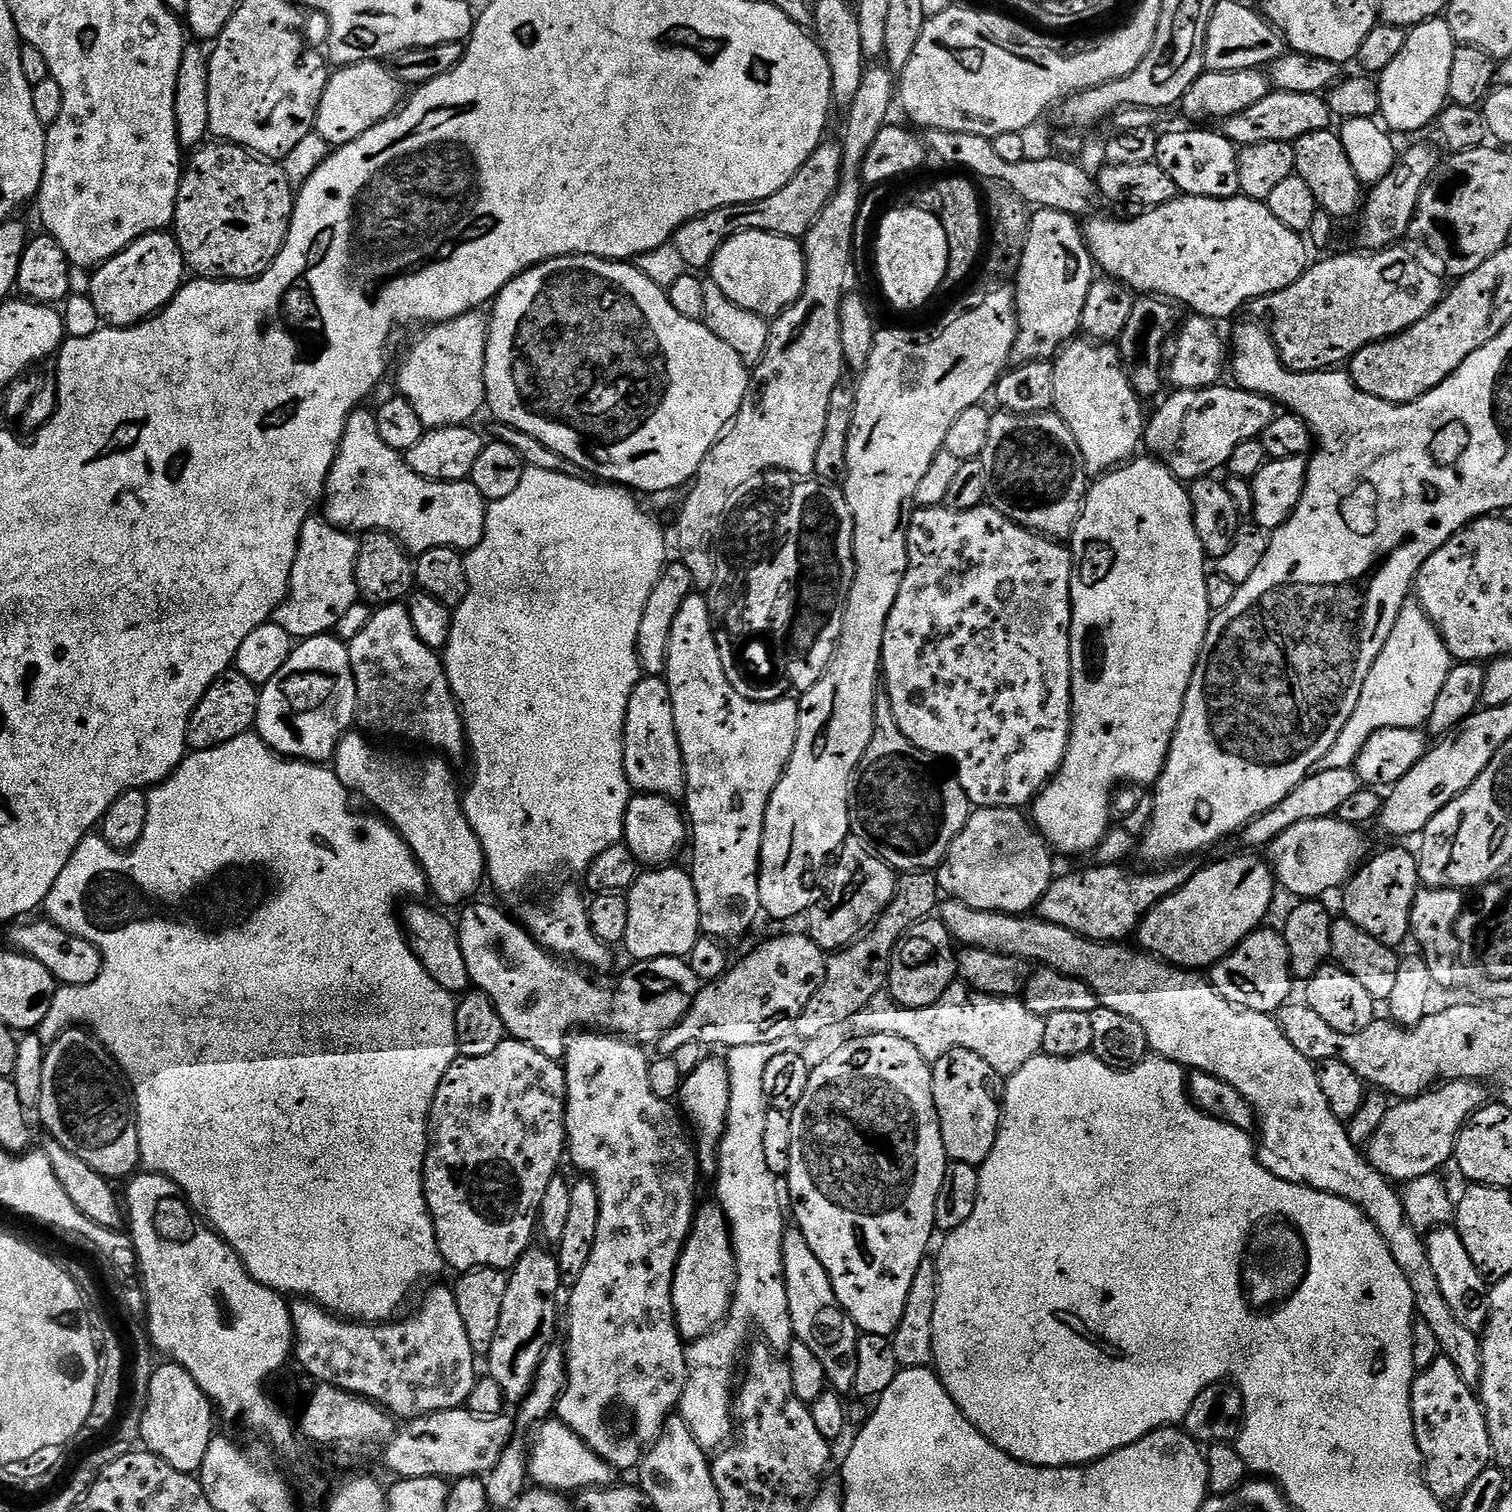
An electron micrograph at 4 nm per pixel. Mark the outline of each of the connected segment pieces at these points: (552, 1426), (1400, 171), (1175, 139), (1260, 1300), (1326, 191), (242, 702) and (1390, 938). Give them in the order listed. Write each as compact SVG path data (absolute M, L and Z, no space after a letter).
M559 1418L545 1420L535 1429L534 1435L528 1454L528 1479L537 1489L576 1494L589 1488L610 1488L617 1483L617 1469L594 1454L594 1450Z
M1416 144L1413 148L1406 149L1405 152L1403 149L1392 172L1367 189L1367 203L1363 205L1359 220L1361 219L1360 228L1364 231L1365 238L1368 239L1367 247L1369 249L1391 248L1399 245L1403 241L1400 239L1408 236L1408 227L1416 216L1416 207L1422 190L1432 179L1437 167L1438 160L1436 161L1435 150L1428 144Z
M1203 127L1193 128L1196 128L1193 132L1163 133L1154 162L1166 170L1166 175L1174 181L1177 193L1215 200L1239 196L1237 145L1219 131L1203 132L1200 129Z
M1287 1222L1265 1223L1255 1233L1250 1244L1250 1252L1251 1255L1252 1252L1256 1255L1256 1264L1245 1263L1243 1265L1242 1288L1253 1305L1279 1305L1281 1301L1291 1296L1304 1281L1306 1271L1304 1239L1291 1224Z
M1332 130L1315 132L1298 138L1294 143L1296 145L1295 175L1300 176L1302 182L1306 182L1306 186L1310 186L1317 205L1325 208L1334 218L1352 215L1355 217L1362 204L1362 185L1354 174L1354 166L1350 166L1350 158L1346 158L1346 150L1342 150L1339 135Z
M229 670L222 673L206 690L202 702L194 710L188 723L188 746L192 752L210 750L214 746L222 746L239 736L249 735L256 727L260 688L250 682L242 673Z
M1388 848L1372 861L1369 859L1348 881L1344 892L1343 915L1370 938L1378 938L1386 946L1399 949L1412 930L1412 907L1420 891L1420 866L1415 855L1404 848Z

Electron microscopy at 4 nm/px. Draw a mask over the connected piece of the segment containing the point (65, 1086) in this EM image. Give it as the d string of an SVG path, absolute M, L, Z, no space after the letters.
M83 1026L66 1028L54 1043L47 1045L42 1066L42 1098L38 1115L51 1139L62 1142L70 1154L78 1154L78 1158L82 1158L90 1170L102 1174L107 1180L127 1181L141 1167L132 1085L120 1069L120 1063L104 1049L89 1029Z

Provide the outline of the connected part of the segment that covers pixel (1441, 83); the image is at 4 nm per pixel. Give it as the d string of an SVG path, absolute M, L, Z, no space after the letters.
M1444 18L1417 24L1405 36L1408 37L1404 45L1393 54L1384 73L1378 76L1380 116L1393 133L1420 132L1427 124L1428 127L1435 125L1437 116L1449 103L1450 66L1454 63L1454 50L1458 46Z

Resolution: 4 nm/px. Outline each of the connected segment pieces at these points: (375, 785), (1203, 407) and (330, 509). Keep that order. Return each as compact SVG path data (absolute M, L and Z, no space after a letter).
M359 735L344 736L336 747L334 771L342 786L349 793L357 792L362 799L369 800L377 808L375 811L408 843L428 879L431 895L436 895L445 909L455 904L467 905L480 883L485 883L486 861L464 813L462 792L456 789L456 776L448 765L451 763L440 754L391 756L368 744L367 735Z
M1235 386L1224 387L1173 391L1173 396L1147 417L1143 447L1182 482L1202 480L1219 468L1221 471L1234 454L1234 446L1260 437L1278 414L1277 405L1265 396Z
M364 406L357 408L346 422L340 452L334 458L334 466L324 487L322 501L324 519L329 520L336 528L345 529L353 534L388 532L412 554L435 548L454 548L461 554L471 552L474 546L478 546L478 542L482 542L486 530L488 504L484 495L473 486L471 479L442 482L427 480L414 474L407 459L390 446L386 446L386 442L382 442L382 434L378 434L376 417L366 409Z

